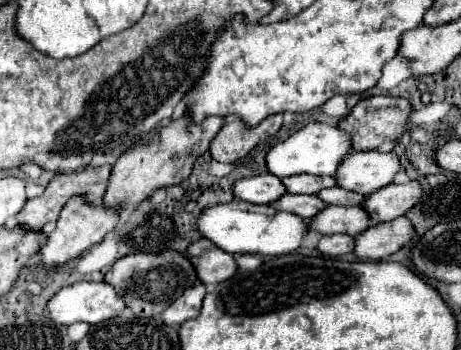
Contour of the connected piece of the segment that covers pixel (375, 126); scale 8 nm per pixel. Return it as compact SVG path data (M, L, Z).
M376 95L356 103L354 109L338 123L338 129L344 129L344 133L350 133L354 151L368 151L368 149L376 149L382 143L396 143L396 139L406 131L410 111L412 107L406 99Z

